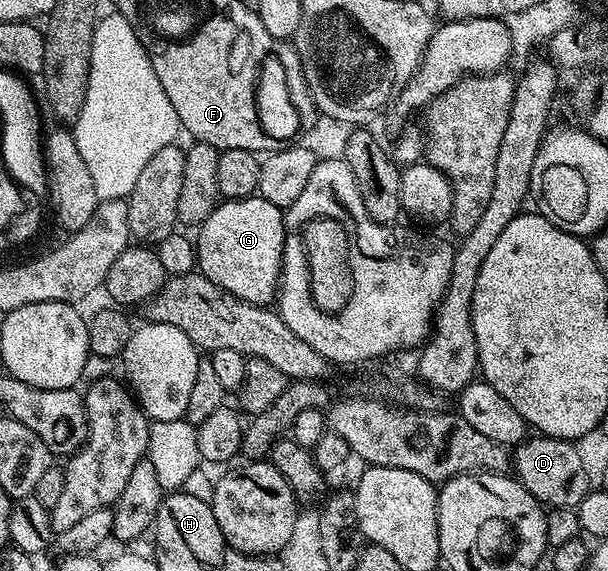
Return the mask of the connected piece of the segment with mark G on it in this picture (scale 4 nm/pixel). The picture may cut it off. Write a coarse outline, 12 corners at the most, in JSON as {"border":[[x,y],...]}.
{"border":[[223,200],[198,225],[198,271],[270,305],[283,275],[284,209]]}

